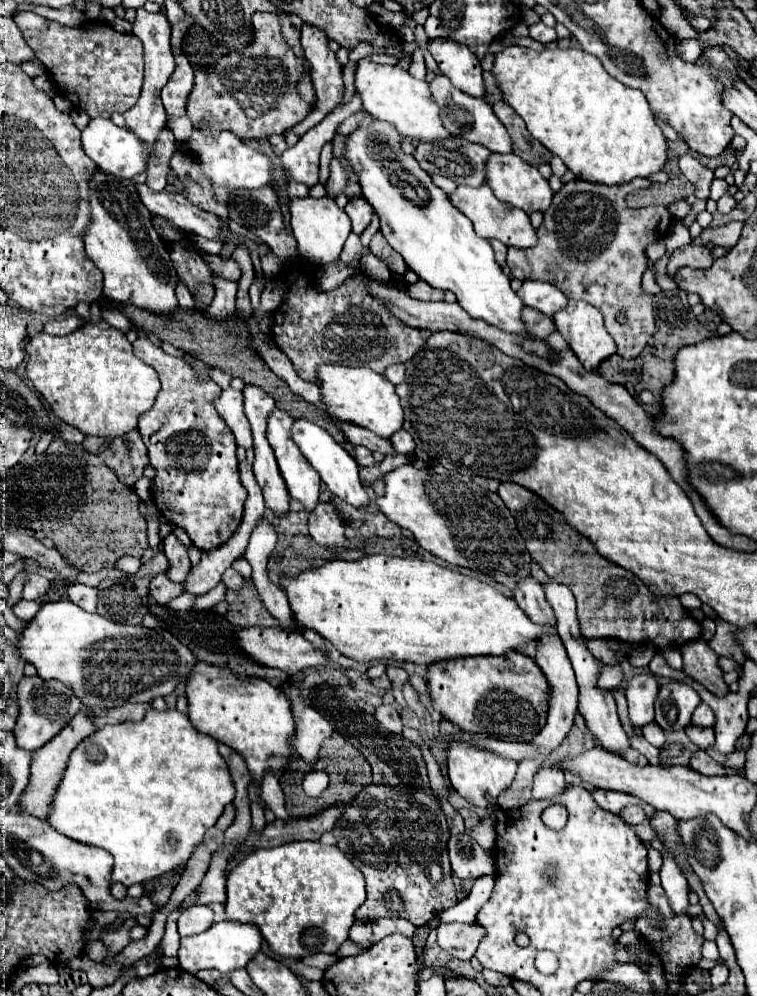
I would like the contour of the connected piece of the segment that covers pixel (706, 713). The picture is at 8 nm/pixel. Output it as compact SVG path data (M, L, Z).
M700 702L698 704L698 708L694 710L694 716L692 716L692 724L696 724L696 726L714 726L714 722L716 722L716 716L714 716L714 712L710 710L710 706L708 704L704 704L704 702Z

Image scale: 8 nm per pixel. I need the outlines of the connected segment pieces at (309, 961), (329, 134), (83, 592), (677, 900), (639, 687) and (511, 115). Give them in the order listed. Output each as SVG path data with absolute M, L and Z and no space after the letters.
M312 954L312 956L306 956L302 962L306 966L316 966L320 970L326 970L328 966L332 966L338 958L336 956L328 956L328 954Z
M358 94L354 96L354 100L342 108L332 110L318 126L314 126L312 130L308 130L296 146L288 148L278 160L280 166L284 170L290 172L290 176L302 184L306 184L308 188L318 184L318 158L320 158L320 150L326 142L330 142L334 138L336 126L352 116L354 112L362 110L362 102L358 98Z
M70 584L68 586L68 600L74 602L76 606L84 608L86 612L96 612L98 592L96 592L96 588L90 588L84 584Z
M664 850L664 864L660 868L660 878L662 878L662 888L666 890L670 898L672 910L678 914L684 914L684 910L690 906L688 904L688 882L668 850Z
M650 672L636 674L632 680L628 680L626 698L628 698L632 726L642 728L644 724L654 721L654 703L659 689L660 684L656 676Z
M502 100L496 102L492 106L492 110L498 116L498 120L506 126L506 130L512 138L512 152L516 156L520 156L522 160L526 160L534 168L552 160L552 154L536 138L532 138L532 134L526 130L524 120L506 102L502 102Z

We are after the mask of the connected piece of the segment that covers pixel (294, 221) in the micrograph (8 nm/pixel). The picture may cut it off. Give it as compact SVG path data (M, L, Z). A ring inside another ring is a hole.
M324 196L324 198L296 198L290 202L290 224L292 224L292 234L298 240L298 252L308 256L316 264L328 264L340 258L342 246L350 234L350 218L348 214L338 208L338 204Z

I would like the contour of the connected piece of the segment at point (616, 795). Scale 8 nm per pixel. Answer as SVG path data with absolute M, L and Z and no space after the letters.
M594 788L592 790L592 798L594 798L594 802L602 808L602 810L608 810L608 812L612 812L612 814L620 814L620 810L622 808L626 808L626 806L630 805L640 805L648 818L651 818L655 813L655 809L643 802L642 800L636 796L626 794L624 792L612 792L612 790L598 790L598 788Z

